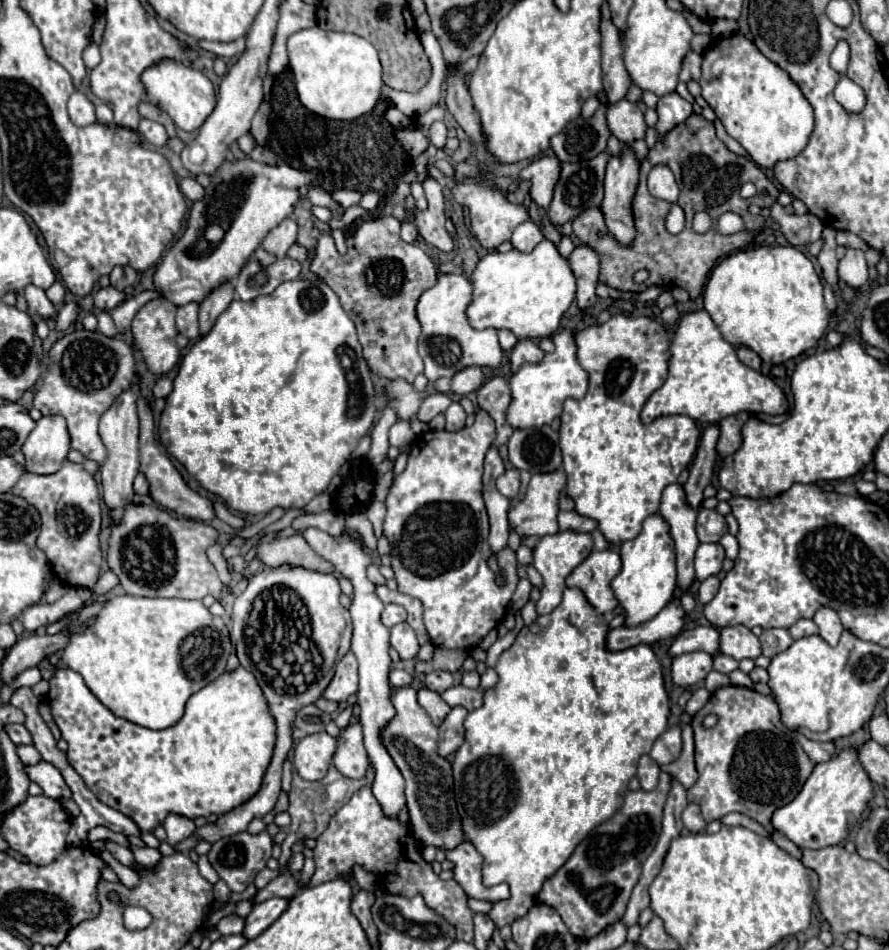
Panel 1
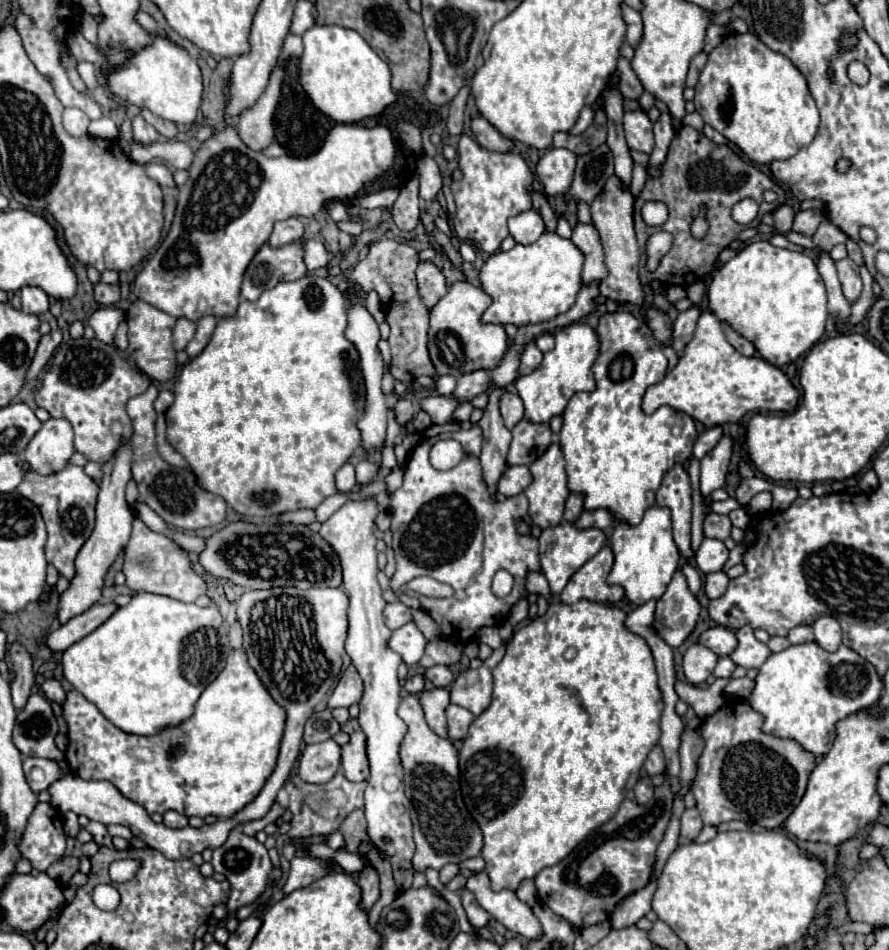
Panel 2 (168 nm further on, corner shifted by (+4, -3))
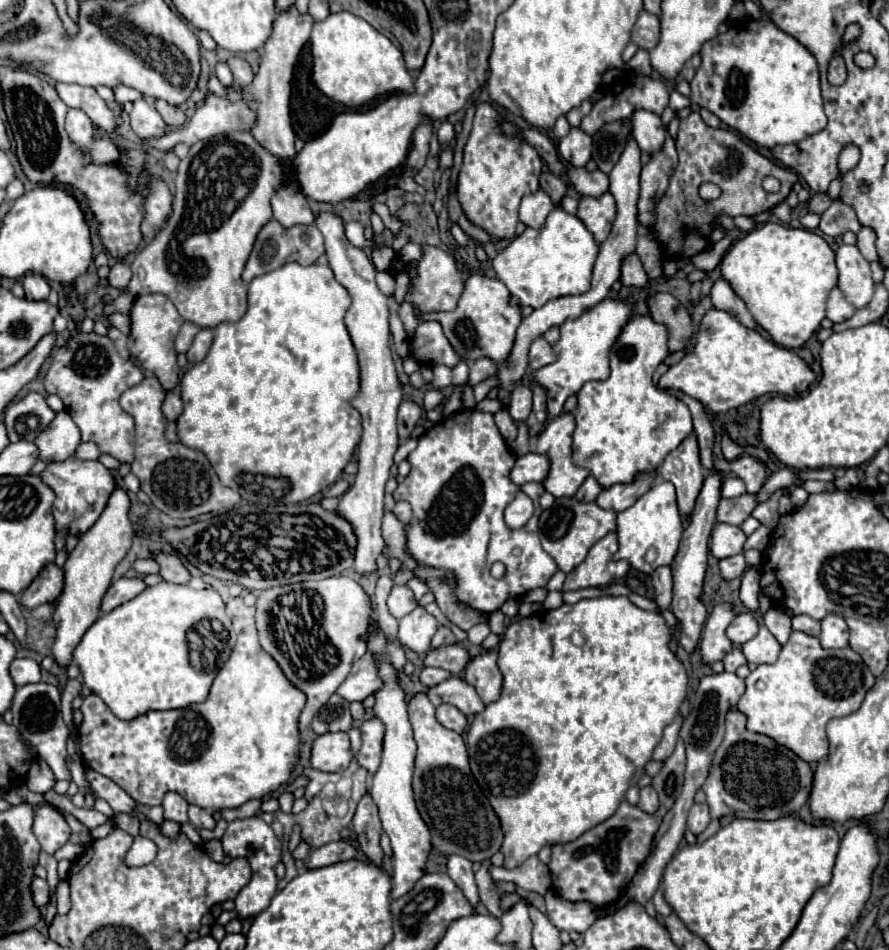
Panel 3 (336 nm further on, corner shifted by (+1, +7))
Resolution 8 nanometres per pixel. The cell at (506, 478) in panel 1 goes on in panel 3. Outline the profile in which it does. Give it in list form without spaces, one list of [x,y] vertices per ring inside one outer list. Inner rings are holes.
[[[528,453],[520,459],[516,459],[514,469],[510,471],[510,479],[516,485],[524,485],[530,481],[544,481],[546,473],[550,469],[550,461],[546,459],[546,455],[538,455],[538,453]]]

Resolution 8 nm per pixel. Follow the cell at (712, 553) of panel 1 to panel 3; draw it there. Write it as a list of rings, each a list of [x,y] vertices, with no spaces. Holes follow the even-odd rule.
[[[718,523],[712,531],[712,537],[710,537],[710,553],[716,559],[736,555],[736,553],[742,551],[744,541],[746,541],[746,535],[742,533],[740,527]]]

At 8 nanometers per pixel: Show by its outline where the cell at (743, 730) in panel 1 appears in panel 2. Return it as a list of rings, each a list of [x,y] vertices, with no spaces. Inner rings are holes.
[[[743,699],[727,701],[725,707],[721,707],[715,715],[703,721],[701,735],[705,739],[705,749],[699,759],[699,771],[693,789],[699,813],[707,813],[705,817],[711,817],[713,813],[717,813],[717,809],[721,813],[721,817],[711,817],[709,821],[703,821],[705,825],[719,825],[723,821],[741,819],[747,825],[777,829],[793,813],[793,809],[805,795],[807,779],[815,769],[815,755],[803,751],[801,745],[791,739],[781,739],[775,735],[761,733],[761,725],[763,717],[759,717],[759,713],[755,713]]]

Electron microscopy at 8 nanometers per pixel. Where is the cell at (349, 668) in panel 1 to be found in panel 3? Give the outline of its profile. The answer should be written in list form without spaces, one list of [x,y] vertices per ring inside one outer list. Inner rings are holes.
[[[366,653],[352,665],[352,673],[348,679],[338,687],[338,695],[342,695],[346,701],[364,701],[368,695],[372,695],[376,689],[380,689],[382,681],[376,673],[374,657],[372,653]]]

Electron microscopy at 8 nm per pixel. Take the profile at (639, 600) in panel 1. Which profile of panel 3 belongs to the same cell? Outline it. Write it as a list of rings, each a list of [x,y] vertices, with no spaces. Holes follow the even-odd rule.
[[[666,481],[656,483],[630,509],[620,511],[616,533],[618,533],[618,551],[614,555],[614,561],[626,559],[632,565],[632,569],[642,577],[652,575],[654,569],[658,569],[662,565],[670,565],[678,551],[680,537],[682,537],[682,519],[680,519],[678,507],[676,507],[674,485],[666,483]],[[648,549],[656,551],[656,559],[652,563],[646,561]]]

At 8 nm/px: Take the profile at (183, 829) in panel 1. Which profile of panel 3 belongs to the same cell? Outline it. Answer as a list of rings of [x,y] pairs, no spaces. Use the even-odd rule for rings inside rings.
[[[168,793],[164,797],[164,817],[178,821],[178,823],[188,823],[188,803],[178,795],[178,793]]]

